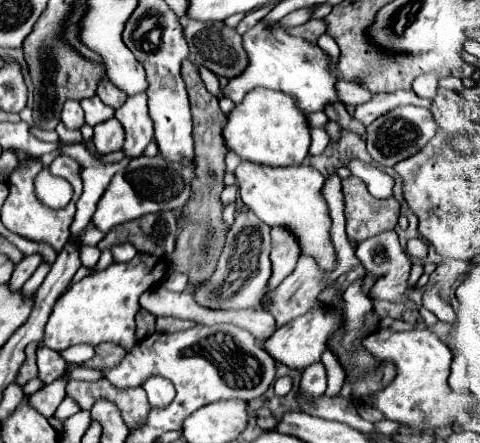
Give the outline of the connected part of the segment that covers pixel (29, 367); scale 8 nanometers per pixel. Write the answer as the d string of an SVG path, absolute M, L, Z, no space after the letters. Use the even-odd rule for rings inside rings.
M28 344L28 346L26 346L26 362L24 362L24 366L20 368L20 374L18 374L18 378L16 378L16 384L18 384L20 388L22 388L28 380L32 380L32 378L38 376L36 356L34 356L36 346L38 346L38 344Z

